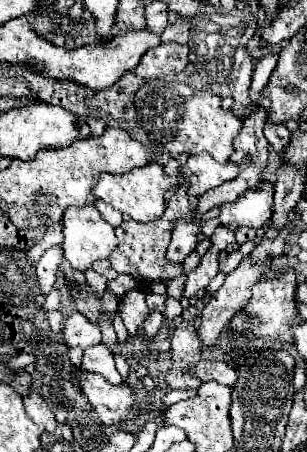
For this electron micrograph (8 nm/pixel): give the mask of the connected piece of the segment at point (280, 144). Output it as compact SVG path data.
M265 123L265 137L269 141L269 145L279 153L279 157L283 157L285 147L289 145L289 129L283 123Z

